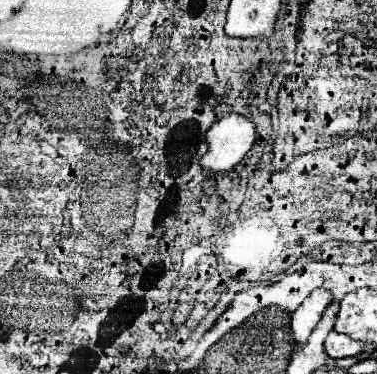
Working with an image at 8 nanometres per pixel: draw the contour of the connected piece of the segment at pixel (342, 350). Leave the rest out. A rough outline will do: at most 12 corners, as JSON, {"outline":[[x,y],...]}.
{"outline":[[331,331],[325,339],[329,357],[349,357],[359,353],[351,339]]}

